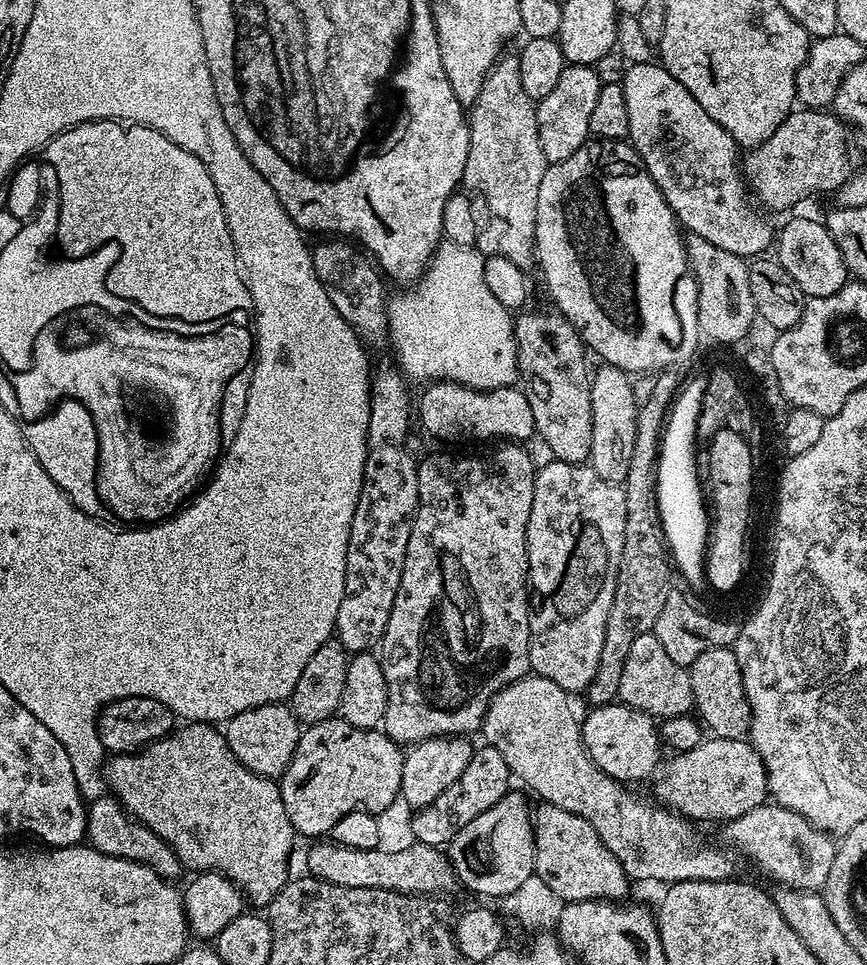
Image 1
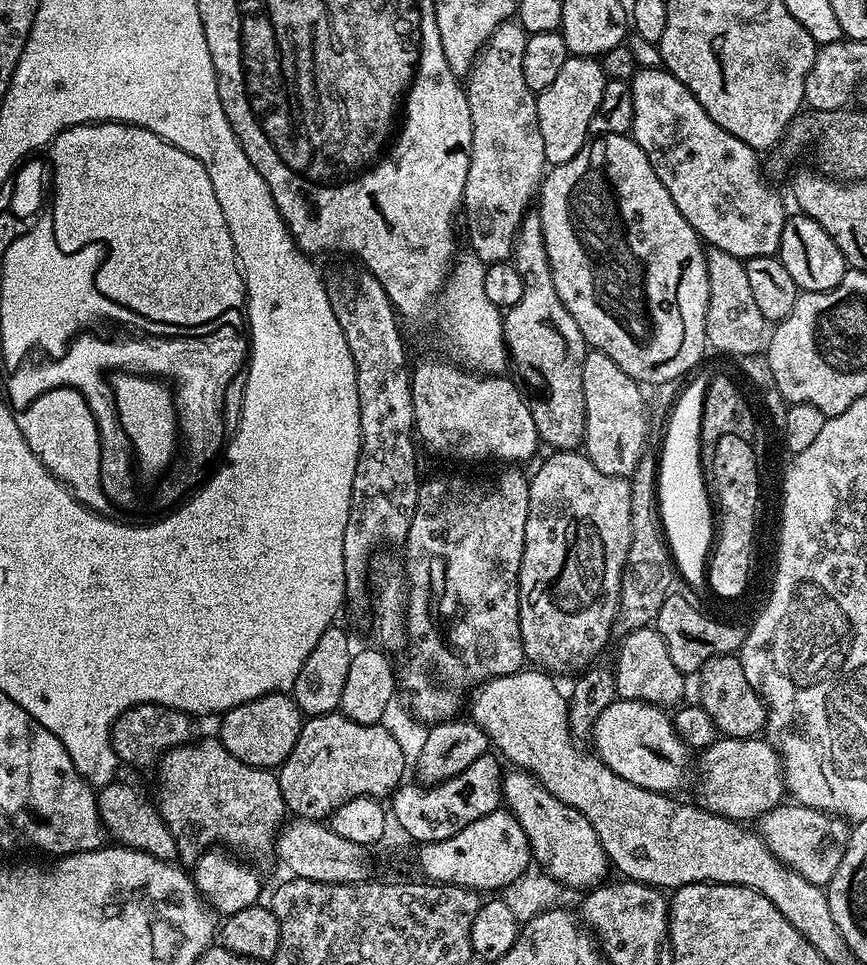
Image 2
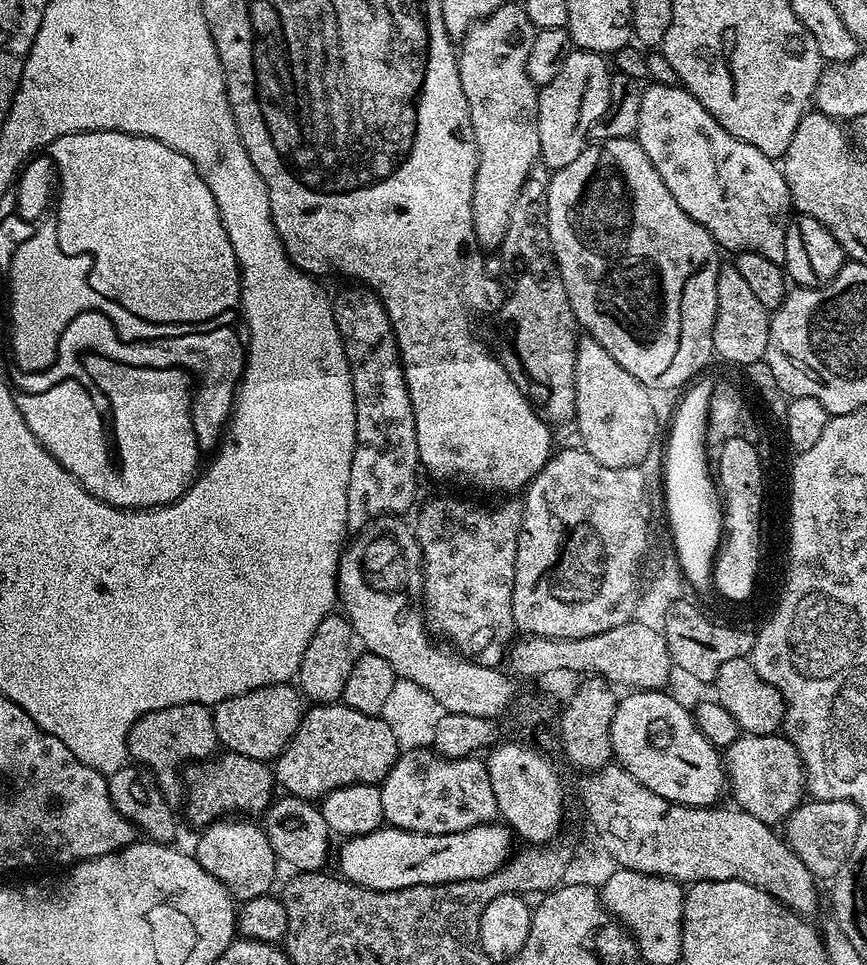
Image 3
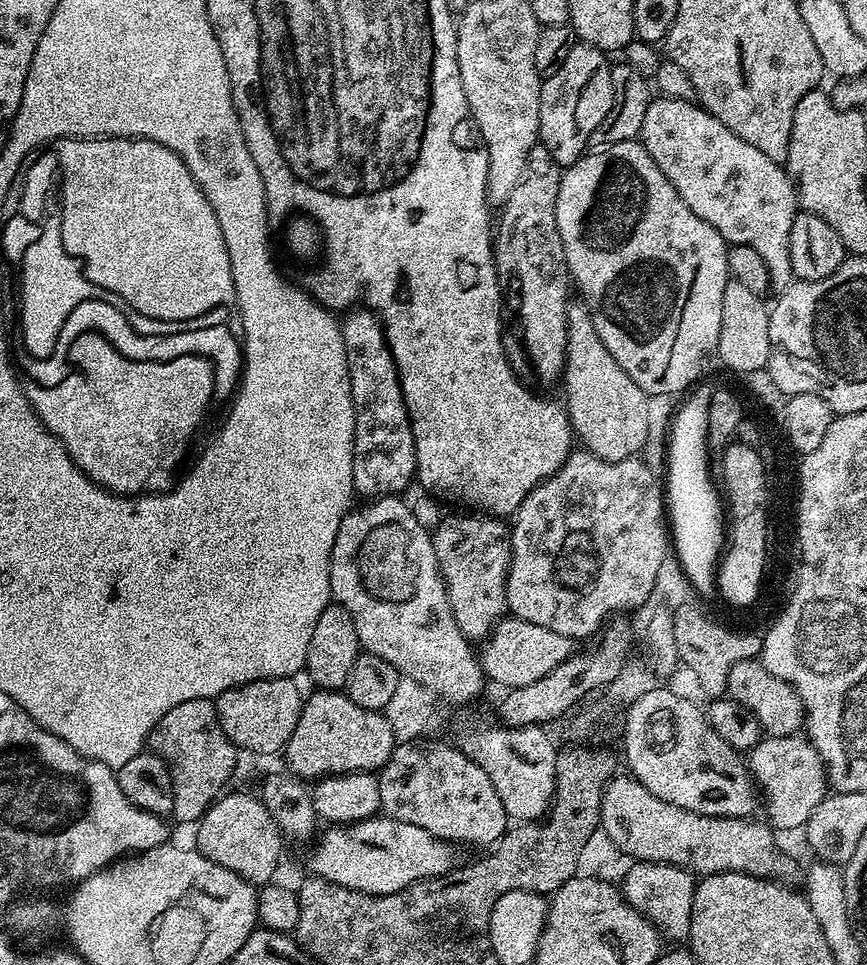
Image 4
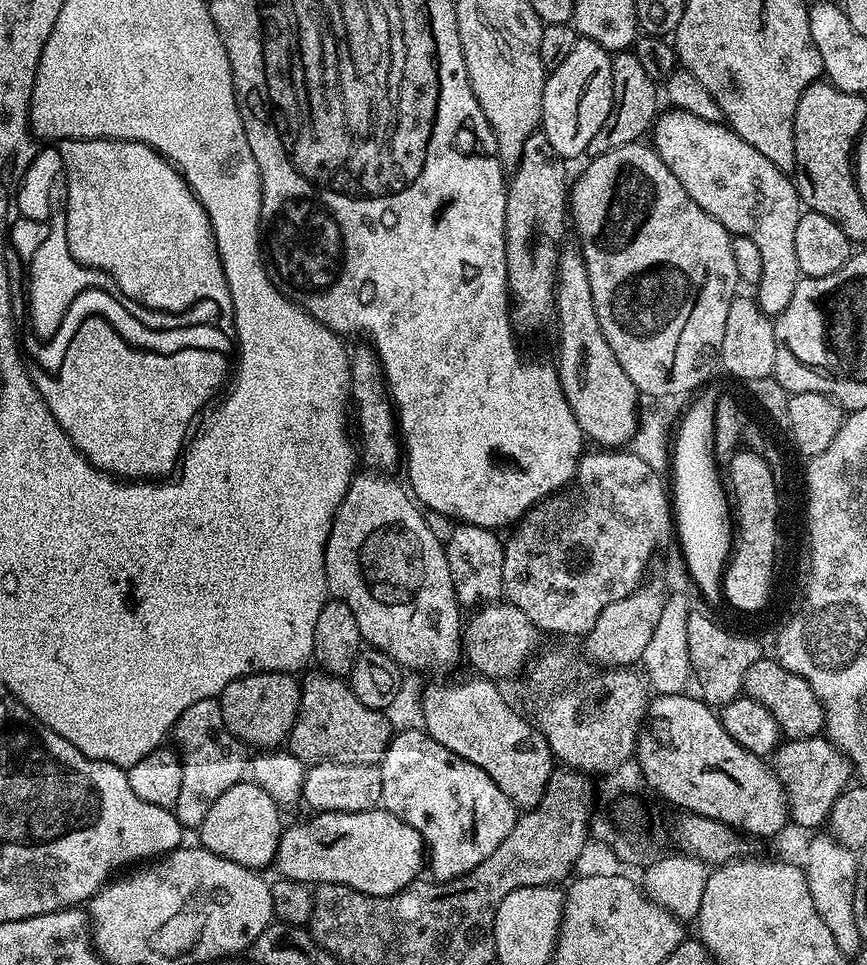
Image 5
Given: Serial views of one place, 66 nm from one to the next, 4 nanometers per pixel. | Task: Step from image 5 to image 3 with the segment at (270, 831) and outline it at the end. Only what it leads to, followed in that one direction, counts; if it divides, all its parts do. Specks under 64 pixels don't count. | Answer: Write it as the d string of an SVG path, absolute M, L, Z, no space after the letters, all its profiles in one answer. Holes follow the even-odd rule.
M221 818L212 821L203 829L204 832L196 840L194 855L208 874L214 874L218 882L222 882L228 887L229 892L237 901L245 902L254 899L255 896L267 896L273 891L272 883L276 880L276 864L278 857L276 851L270 846L270 838L264 833L263 827L259 823L251 824L248 818Z

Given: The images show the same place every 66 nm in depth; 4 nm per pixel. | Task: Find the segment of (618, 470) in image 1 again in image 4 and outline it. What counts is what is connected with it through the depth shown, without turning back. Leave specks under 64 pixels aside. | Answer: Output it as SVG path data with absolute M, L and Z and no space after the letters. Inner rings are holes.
M572 302L568 305L566 314L566 354L564 355L564 396L568 399L566 411L568 420L572 423L575 439L580 440L585 449L593 452L598 458L606 462L622 462L641 455L644 443L648 440L648 427L652 424L652 408L647 392L614 362L614 354L606 350L602 338L598 338L598 330L594 330L594 318L590 318L590 310L582 302Z

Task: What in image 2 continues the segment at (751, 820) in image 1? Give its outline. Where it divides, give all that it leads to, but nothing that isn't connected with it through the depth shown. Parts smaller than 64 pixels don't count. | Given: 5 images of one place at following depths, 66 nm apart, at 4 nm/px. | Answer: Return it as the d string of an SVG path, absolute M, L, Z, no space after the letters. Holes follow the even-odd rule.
M782 802L760 817L758 831L768 849L784 865L802 874L802 878L806 878L808 882L827 886L834 878L834 870L838 870L838 862L842 862L842 854L846 854L850 824L842 816L819 812L807 808L805 804Z

